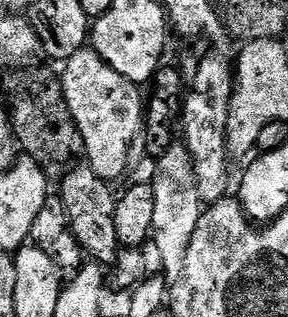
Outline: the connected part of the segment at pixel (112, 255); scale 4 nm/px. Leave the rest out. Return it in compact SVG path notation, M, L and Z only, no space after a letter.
M81 162L74 168L68 169L66 175L60 181L59 187L61 187L61 190L59 190L60 200L66 208L66 213L70 216L70 226L79 245L100 265L116 265L118 263L119 249L121 246L117 238L115 222L115 202L117 198L115 194L112 194L110 190L112 187L108 184L108 181L97 178L97 174L91 166L85 162Z

